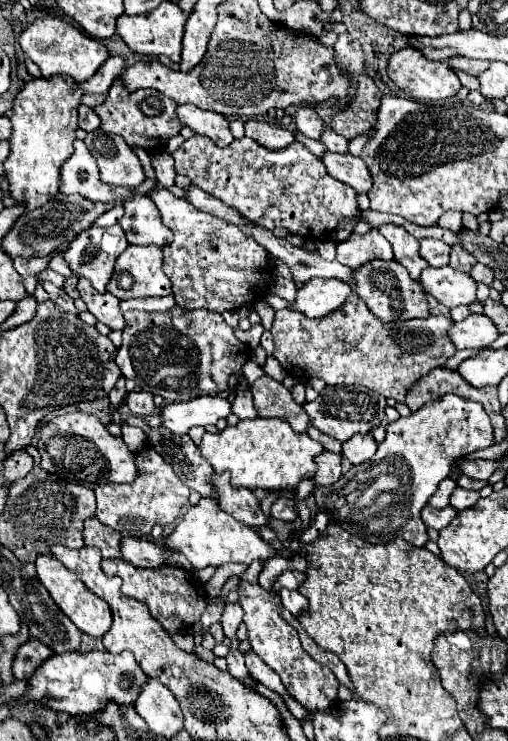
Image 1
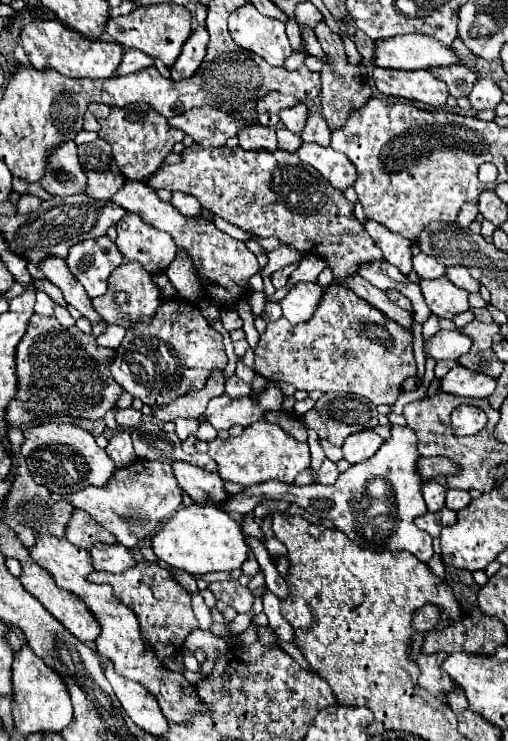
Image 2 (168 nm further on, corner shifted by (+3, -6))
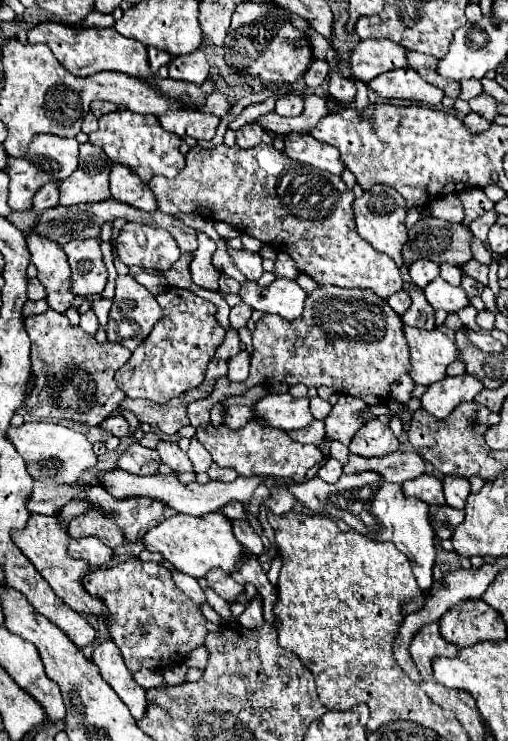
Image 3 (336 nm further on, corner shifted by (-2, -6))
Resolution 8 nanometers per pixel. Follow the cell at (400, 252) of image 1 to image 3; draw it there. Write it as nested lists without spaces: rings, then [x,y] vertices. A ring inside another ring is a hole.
[[[376,185],[374,189],[366,191],[360,199],[356,199],[352,207],[354,207],[354,219],[356,219],[356,229],[360,237],[366,239],[376,251],[392,257],[392,261],[396,261],[396,265],[402,267],[404,265],[402,247],[408,241],[408,231],[404,225],[406,207],[404,207],[404,199],[400,197],[400,193],[396,193],[392,187]]]

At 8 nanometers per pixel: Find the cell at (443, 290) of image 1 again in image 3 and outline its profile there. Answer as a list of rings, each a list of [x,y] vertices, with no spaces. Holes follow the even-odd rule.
[[[438,277],[436,281],[428,283],[424,287],[424,295],[428,299],[428,303],[434,309],[444,309],[448,313],[458,313],[460,309],[468,307],[468,295],[464,293],[462,287],[454,287],[448,281],[444,281],[442,277]]]

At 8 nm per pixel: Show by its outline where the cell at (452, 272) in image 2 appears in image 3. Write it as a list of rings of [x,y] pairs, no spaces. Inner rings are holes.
[[[448,263],[440,265],[440,275],[442,275],[442,279],[446,279],[452,285],[460,285],[460,281],[462,281],[462,269],[448,265]]]

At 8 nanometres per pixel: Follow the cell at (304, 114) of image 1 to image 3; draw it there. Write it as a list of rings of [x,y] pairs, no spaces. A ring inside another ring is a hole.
[[[284,97],[276,103],[276,113],[282,117],[298,117],[304,111],[302,97]]]

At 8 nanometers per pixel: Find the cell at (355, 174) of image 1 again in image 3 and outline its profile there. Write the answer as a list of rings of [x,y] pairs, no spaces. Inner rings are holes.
[[[290,133],[284,137],[284,143],[286,143],[284,153],[296,161],[308,163],[334,175],[342,175],[346,169],[336,147],[320,143],[308,133]]]

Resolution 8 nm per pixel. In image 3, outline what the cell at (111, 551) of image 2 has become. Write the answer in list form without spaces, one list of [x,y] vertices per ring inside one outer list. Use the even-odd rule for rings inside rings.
[[[82,537],[82,539],[70,539],[68,553],[74,559],[84,559],[92,567],[102,567],[114,559],[114,551],[108,549],[98,537]]]

